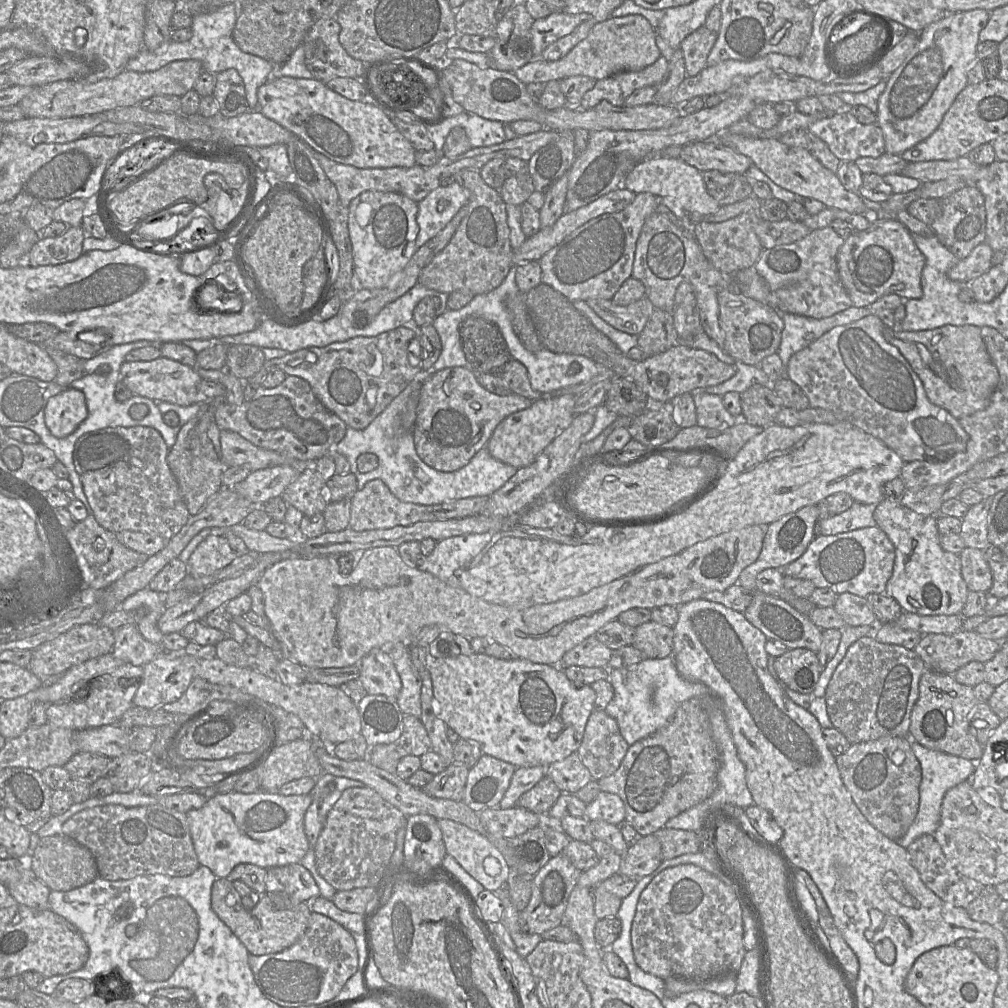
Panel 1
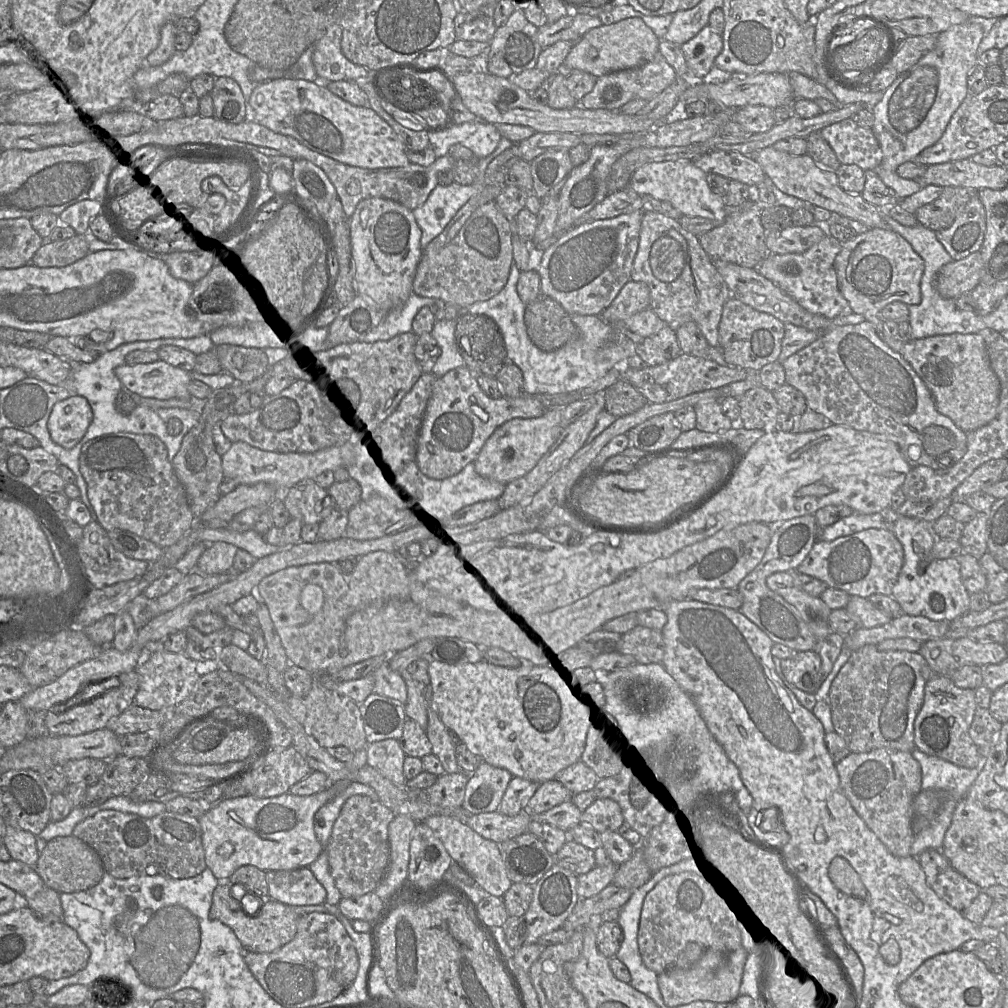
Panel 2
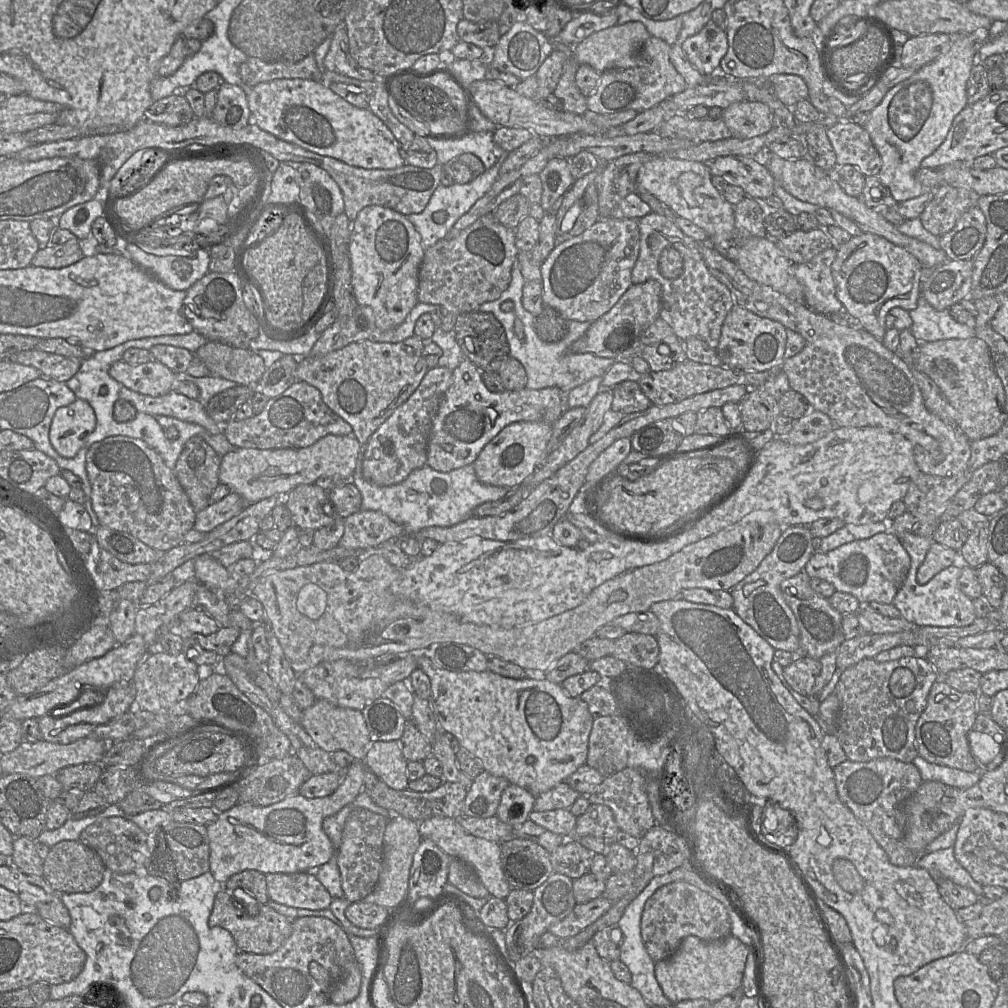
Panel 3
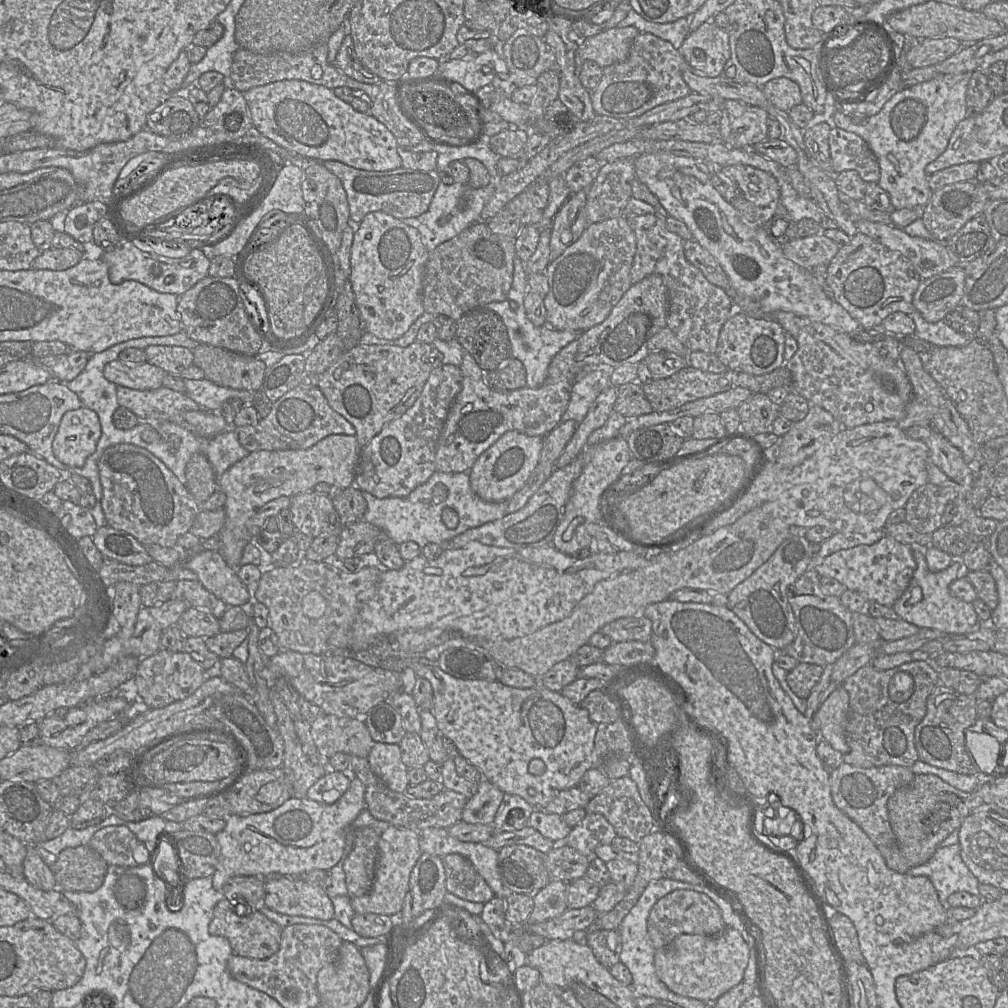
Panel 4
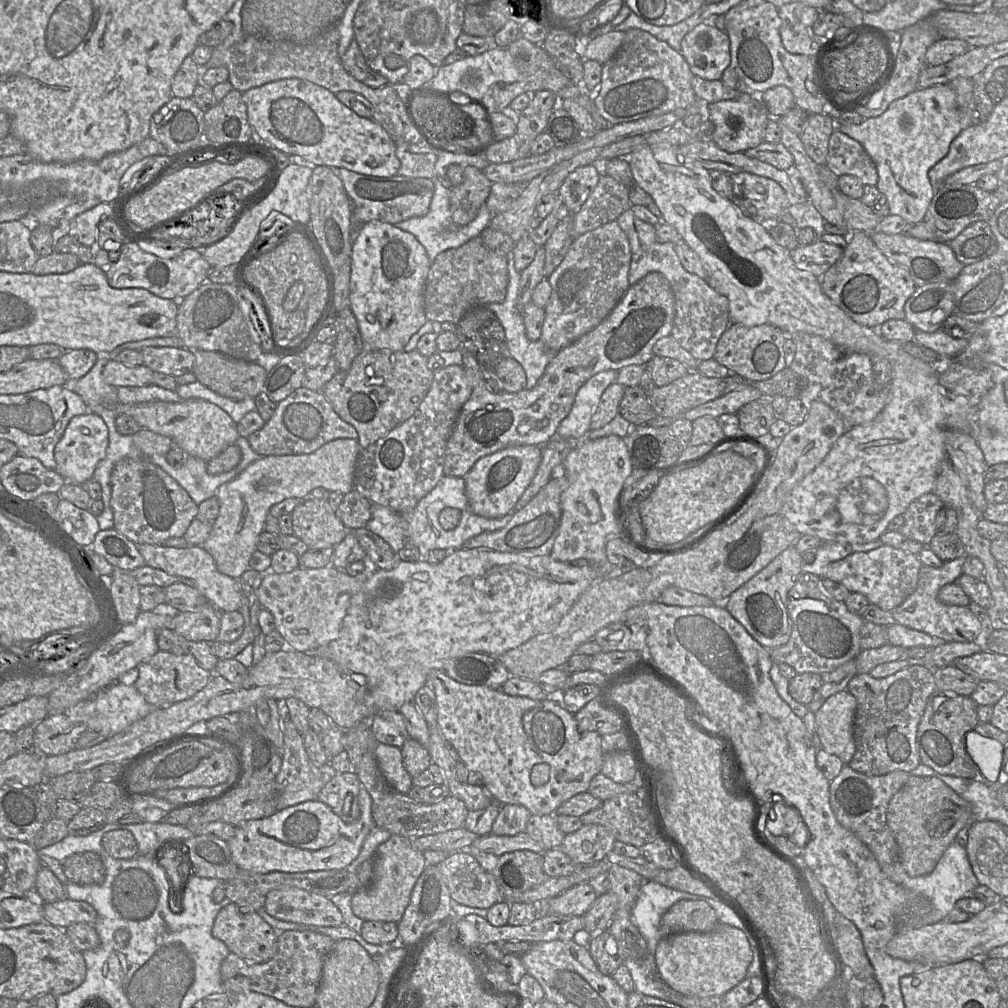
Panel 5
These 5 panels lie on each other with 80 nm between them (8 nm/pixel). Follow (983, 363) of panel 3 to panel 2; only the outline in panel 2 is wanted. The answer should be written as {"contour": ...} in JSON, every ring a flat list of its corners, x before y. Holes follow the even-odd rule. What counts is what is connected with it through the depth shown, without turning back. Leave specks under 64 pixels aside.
{"contour":[[884,326,884,341,910,363,931,392,938,411,965,432,978,429,997,415,1000,381,991,368,984,338,979,333,896,339]]}

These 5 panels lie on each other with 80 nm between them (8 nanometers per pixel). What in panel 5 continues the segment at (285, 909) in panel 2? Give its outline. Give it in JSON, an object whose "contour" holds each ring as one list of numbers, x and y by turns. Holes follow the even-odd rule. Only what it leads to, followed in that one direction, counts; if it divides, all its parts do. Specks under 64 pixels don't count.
{"contour":[[230,903,217,914,212,935,223,941,229,951,249,962,265,963,278,950,278,933,251,906]]}

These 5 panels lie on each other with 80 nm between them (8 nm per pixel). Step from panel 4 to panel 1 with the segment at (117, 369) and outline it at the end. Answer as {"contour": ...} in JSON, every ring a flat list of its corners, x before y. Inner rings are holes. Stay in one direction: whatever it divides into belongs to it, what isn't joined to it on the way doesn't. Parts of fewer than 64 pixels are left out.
{"contour":[[162,356,151,361,124,361,120,368,119,381,121,380,133,395,149,398,154,402,189,406,199,401,198,384,202,378,197,369]]}

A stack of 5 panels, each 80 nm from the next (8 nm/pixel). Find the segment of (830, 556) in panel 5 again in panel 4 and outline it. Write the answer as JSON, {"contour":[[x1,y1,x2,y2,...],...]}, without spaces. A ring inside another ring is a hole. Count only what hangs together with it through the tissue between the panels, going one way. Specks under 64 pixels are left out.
{"contour":[[874,530,868,533,840,533,832,535,829,539,821,543,817,555,813,556,809,569,814,569,823,560,839,550,848,549,857,545,872,545,884,536,884,530]]}

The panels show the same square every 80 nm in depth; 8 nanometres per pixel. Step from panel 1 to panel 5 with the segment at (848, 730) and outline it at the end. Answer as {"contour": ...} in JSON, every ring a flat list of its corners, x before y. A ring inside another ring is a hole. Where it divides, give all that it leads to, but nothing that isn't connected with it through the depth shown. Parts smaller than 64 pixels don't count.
{"contour":[[909,665,884,678,874,678,870,673,856,674,849,681,847,690,855,697,857,704,853,725,855,753,848,766,868,776,880,776,898,770,910,773,914,770,921,763,916,741,918,725,928,698,936,690,934,670,925,665]]}

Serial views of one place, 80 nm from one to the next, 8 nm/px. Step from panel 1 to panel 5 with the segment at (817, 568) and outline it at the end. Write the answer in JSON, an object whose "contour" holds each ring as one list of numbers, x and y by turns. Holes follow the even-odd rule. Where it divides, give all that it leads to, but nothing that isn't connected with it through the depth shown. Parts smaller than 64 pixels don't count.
{"contour":[[881,545,867,552,855,552,824,567,820,578,831,579,844,585,850,592,858,592,885,611,893,611,916,589,921,564,916,554]]}

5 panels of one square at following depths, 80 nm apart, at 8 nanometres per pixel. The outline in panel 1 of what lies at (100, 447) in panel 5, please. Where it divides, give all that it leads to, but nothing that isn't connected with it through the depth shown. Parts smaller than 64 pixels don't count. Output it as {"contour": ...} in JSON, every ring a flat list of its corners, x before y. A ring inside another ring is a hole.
{"contour":[[65,387,62,392,50,397,45,407,46,426,57,438,72,434,87,416,85,395,73,387]]}

